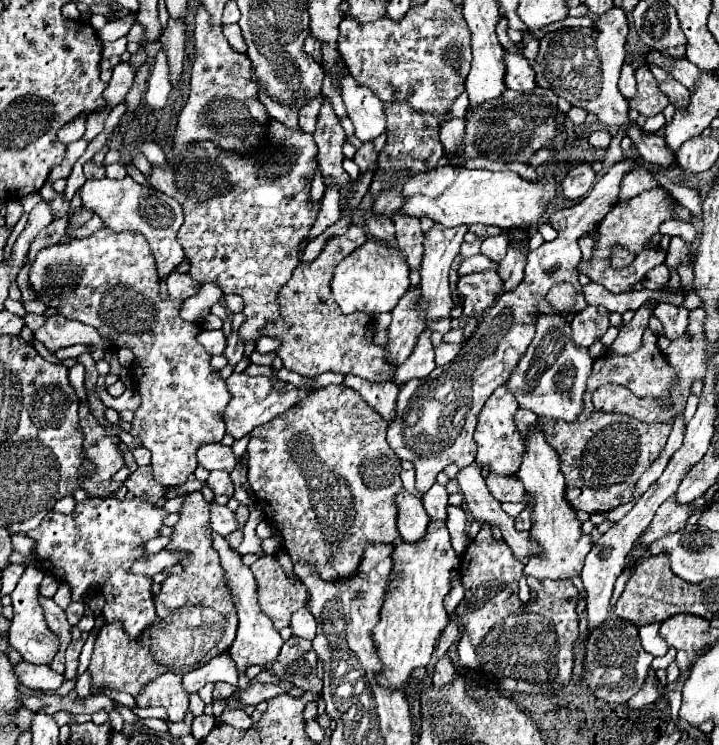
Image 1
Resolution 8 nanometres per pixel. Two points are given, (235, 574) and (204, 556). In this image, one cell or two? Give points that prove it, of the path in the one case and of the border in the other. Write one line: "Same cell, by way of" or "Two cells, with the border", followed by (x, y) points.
Two cells, with the border (211, 532), (212, 547), (215, 549), (215, 552), (218, 552), (227, 588), (230, 590), (234, 605), (236, 605), (238, 610), (239, 625), (237, 629)

